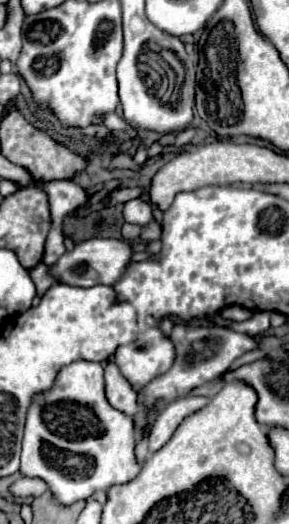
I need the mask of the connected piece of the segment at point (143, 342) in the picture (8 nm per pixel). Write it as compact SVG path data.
M148 328L144 334L138 336L138 340L134 340L132 344L120 346L116 350L116 364L122 372L122 376L136 388L148 384L150 380L154 380L156 376L164 374L174 362L174 346L168 338L162 336L160 328Z

